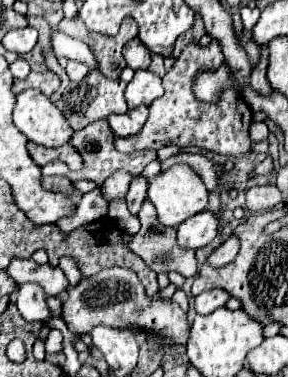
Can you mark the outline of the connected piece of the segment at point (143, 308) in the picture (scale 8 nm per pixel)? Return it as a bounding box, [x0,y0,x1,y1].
[63,268,189,358]

